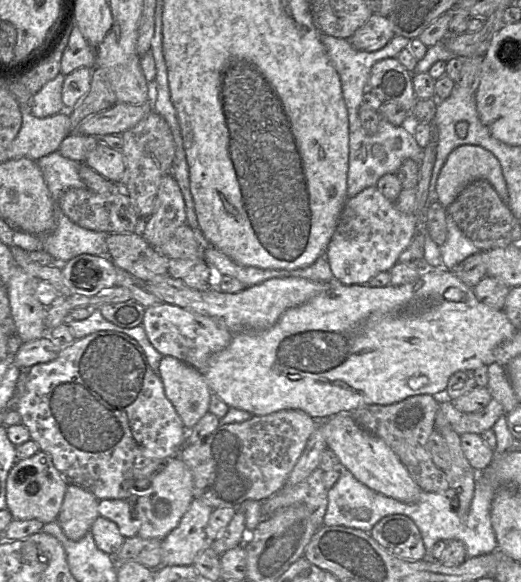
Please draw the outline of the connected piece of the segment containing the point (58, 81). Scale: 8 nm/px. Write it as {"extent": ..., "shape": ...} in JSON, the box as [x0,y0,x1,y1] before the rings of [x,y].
{"extent":[30,73,65,118],"shape":[[[59,73],[46,83],[30,100],[30,112],[37,118],[46,118],[65,111],[62,102],[62,85],[65,75]]]}

